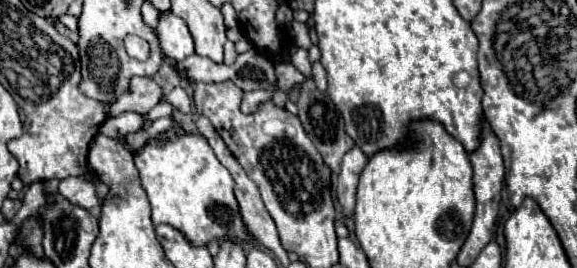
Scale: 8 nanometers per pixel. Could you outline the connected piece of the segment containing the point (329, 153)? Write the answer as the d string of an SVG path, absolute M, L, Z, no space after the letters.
M306 80L302 86L300 86L300 98L298 98L298 118L308 134L308 138L312 140L312 144L318 148L318 152L322 154L324 162L328 164L328 168L332 172L340 172L340 162L344 158L344 154L348 150L352 150L354 146L354 140L346 134L344 130L344 120L342 120L342 114L336 110L334 102L328 98L328 94L320 92L314 84L314 80Z

